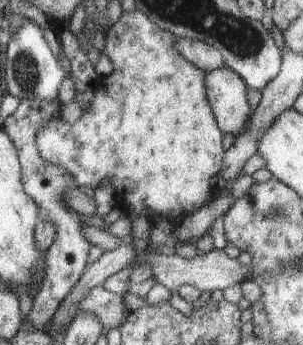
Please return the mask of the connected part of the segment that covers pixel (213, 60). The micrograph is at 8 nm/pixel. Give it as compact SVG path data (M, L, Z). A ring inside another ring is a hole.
M177 38L177 47L180 53L184 54L185 58L188 58L188 60L196 66L200 66L206 74L215 71L215 69L227 67L220 49L204 41Z

